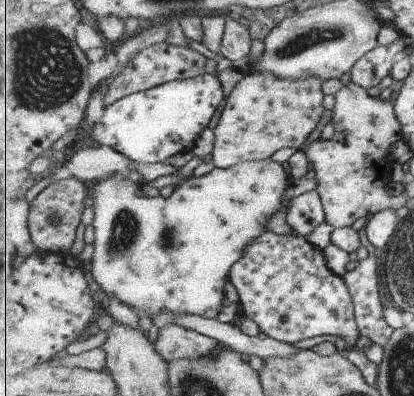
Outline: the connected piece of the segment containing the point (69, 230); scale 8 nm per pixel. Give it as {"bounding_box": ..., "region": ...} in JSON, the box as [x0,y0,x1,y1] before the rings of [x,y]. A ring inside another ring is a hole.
{"bounding_box":[27,176,91,252],"region":[[[72,176],[51,183],[28,204],[30,207],[29,222],[27,222],[29,237],[39,252],[69,252],[74,238],[77,238],[77,228],[81,224],[81,216],[86,208],[85,200],[89,196],[91,196],[91,184]]]}

